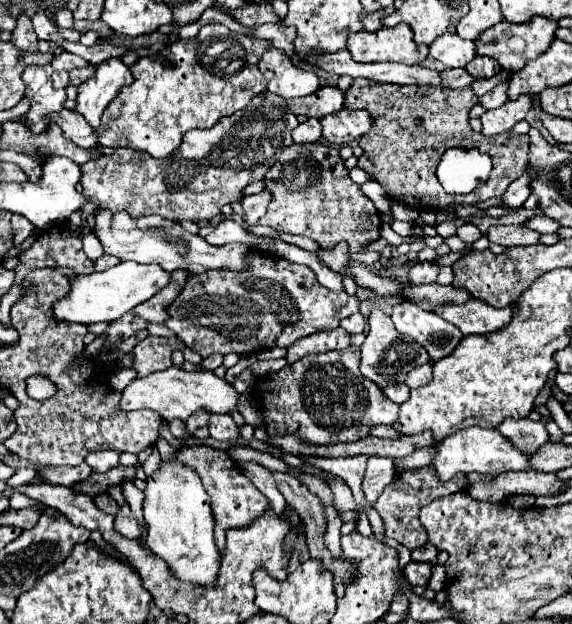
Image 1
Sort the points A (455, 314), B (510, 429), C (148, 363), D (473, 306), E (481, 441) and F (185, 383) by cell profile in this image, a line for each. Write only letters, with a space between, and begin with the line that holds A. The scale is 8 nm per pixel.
A D
B
C
E
F

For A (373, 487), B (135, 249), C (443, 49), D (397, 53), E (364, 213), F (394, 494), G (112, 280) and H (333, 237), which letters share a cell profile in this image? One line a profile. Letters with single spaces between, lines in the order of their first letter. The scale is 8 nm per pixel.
A
B
C
D
E H
F
G

